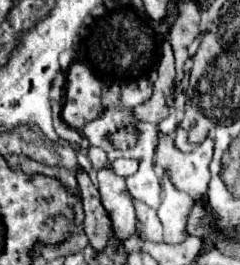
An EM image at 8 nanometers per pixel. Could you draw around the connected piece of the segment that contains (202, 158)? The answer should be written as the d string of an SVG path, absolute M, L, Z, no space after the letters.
M160 135L156 147L156 165L168 175L172 185L178 191L188 193L192 199L200 201L206 197L210 181L210 159L212 159L214 141L208 137L194 151L182 153L174 149L174 141L168 135Z

